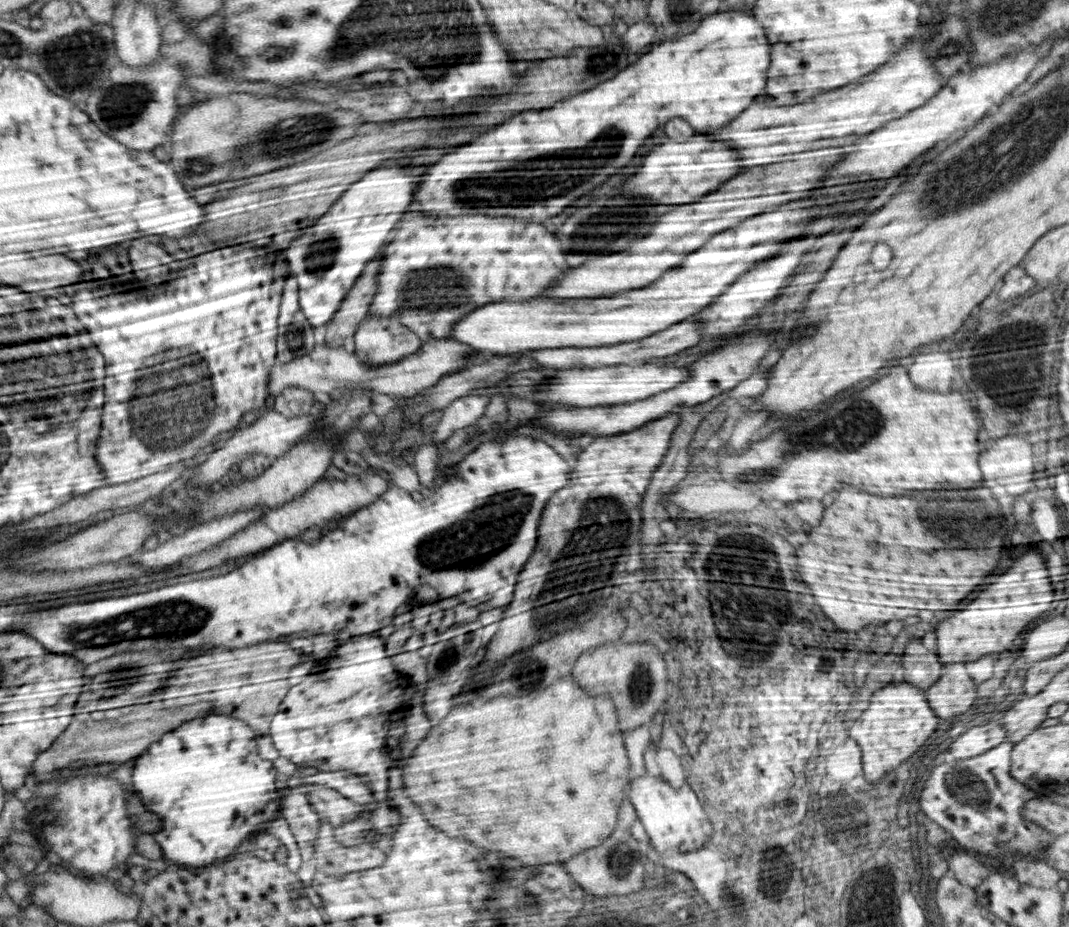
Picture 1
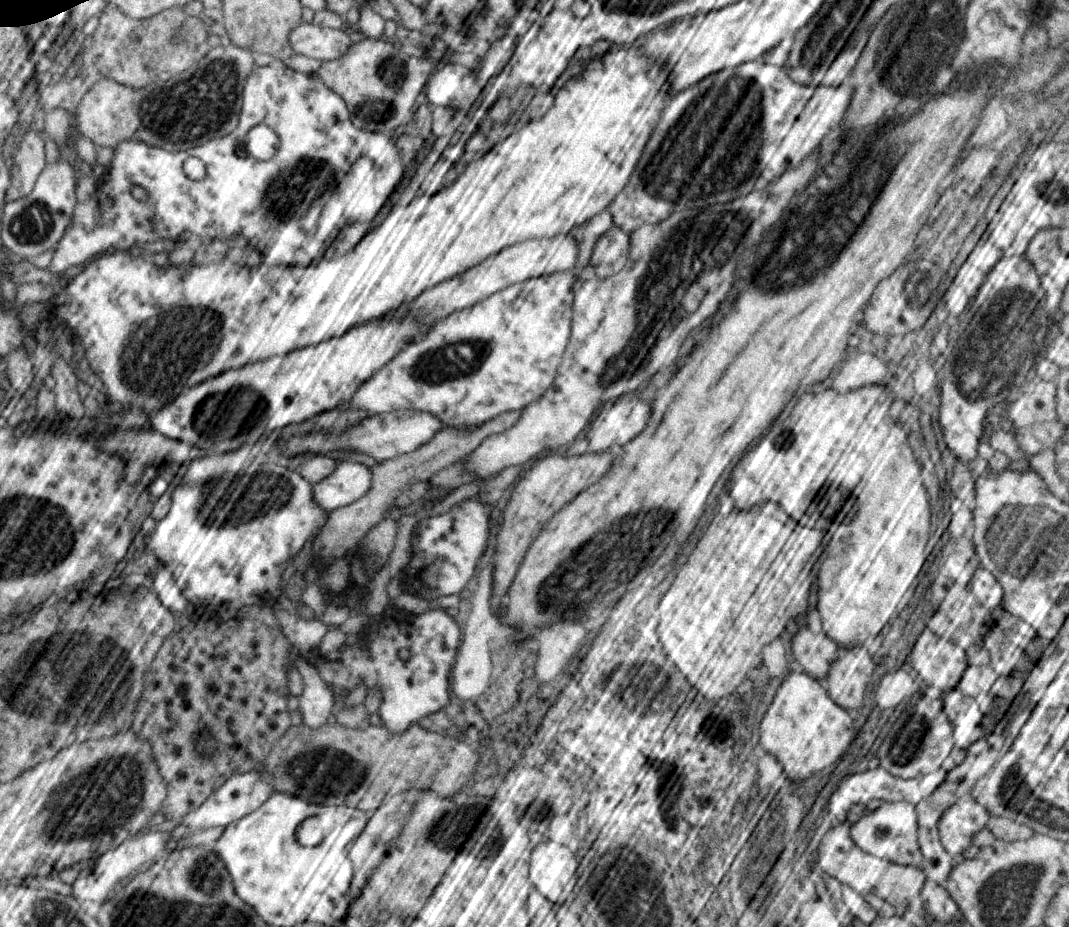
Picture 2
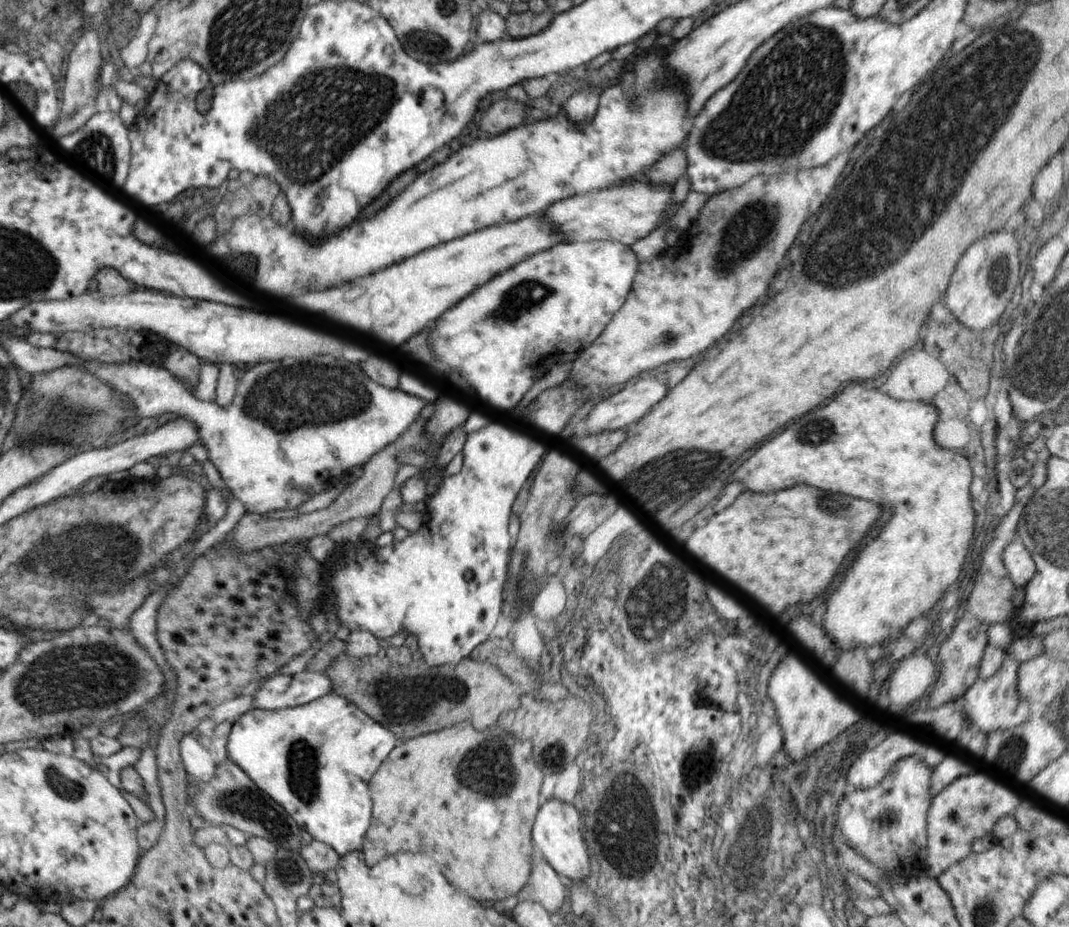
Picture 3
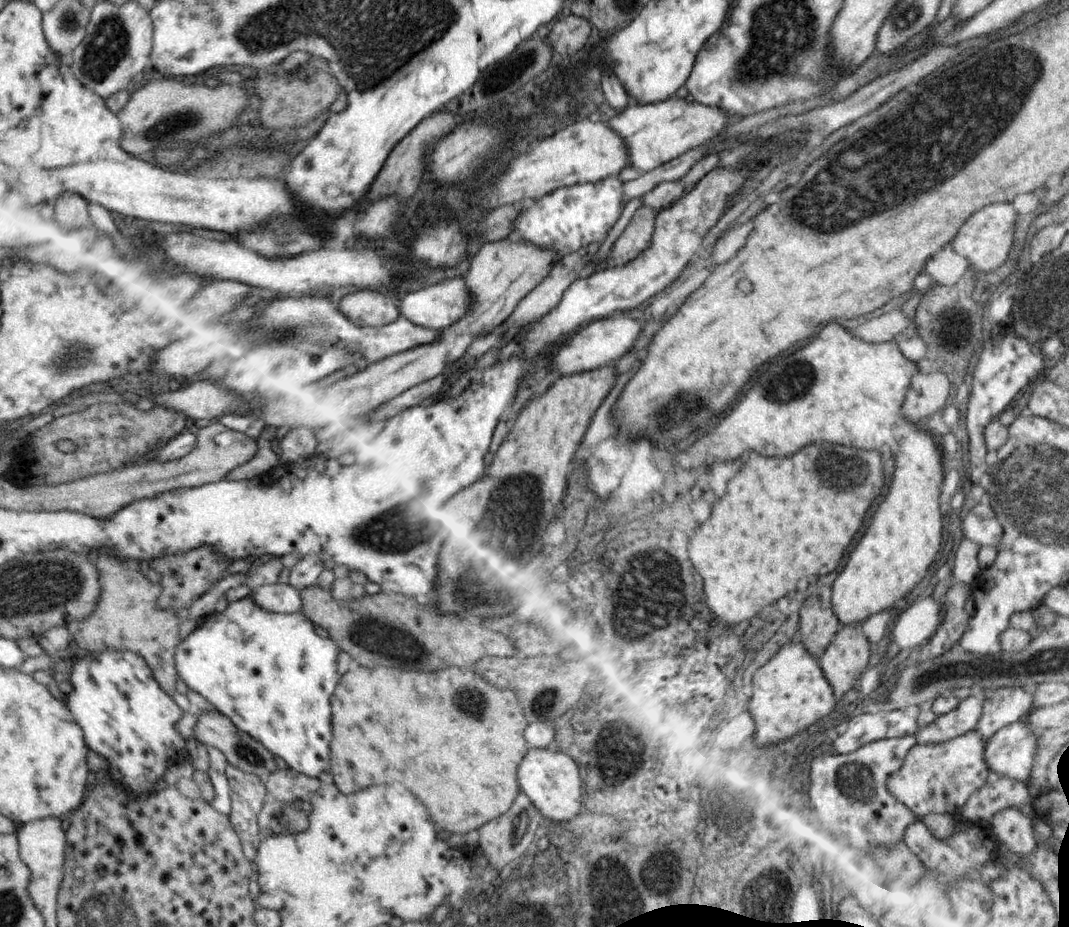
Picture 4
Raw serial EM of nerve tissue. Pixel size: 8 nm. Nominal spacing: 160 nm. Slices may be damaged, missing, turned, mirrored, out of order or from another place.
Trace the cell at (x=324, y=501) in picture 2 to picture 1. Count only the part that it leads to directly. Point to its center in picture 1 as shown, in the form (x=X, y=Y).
(x=512, y=328)

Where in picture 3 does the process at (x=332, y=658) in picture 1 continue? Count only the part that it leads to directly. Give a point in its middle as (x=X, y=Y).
(x=316, y=763)

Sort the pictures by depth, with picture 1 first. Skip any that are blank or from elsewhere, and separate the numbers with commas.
1, 4, 3, 2

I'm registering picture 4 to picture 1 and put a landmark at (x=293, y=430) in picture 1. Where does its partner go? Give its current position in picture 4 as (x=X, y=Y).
(x=226, y=396)

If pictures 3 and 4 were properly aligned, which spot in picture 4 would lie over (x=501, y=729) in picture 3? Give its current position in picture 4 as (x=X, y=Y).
(x=479, y=664)

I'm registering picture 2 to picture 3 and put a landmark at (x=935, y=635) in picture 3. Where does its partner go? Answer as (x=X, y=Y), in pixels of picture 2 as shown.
(x=914, y=652)

